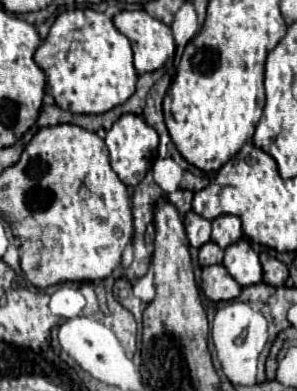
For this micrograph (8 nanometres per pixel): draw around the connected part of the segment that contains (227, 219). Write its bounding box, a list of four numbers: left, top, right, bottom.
[212,215,242,249]

